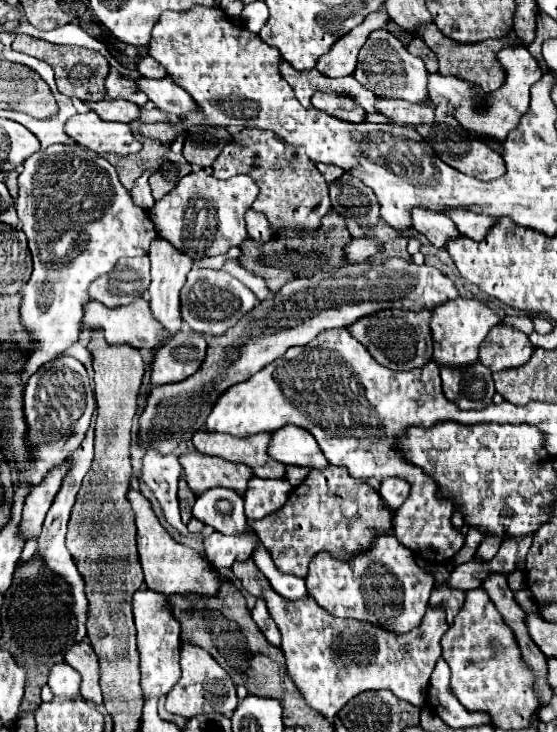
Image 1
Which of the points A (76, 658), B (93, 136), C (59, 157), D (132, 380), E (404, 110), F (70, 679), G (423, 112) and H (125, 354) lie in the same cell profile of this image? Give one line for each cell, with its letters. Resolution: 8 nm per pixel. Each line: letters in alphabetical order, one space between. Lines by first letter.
A
B
C
D H
E G
F

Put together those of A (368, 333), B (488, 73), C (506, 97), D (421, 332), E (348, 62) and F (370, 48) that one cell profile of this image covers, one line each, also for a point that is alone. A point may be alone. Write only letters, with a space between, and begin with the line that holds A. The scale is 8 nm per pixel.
A D
B
C
E
F

